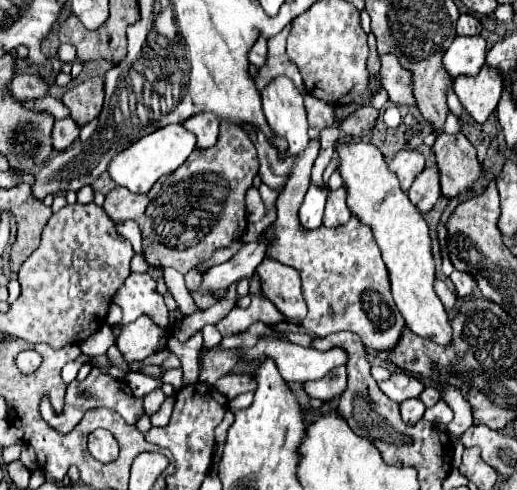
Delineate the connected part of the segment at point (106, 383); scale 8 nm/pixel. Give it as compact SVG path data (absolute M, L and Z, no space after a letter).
M93 368L91 374L89 374L83 382L73 380L71 384L68 384L67 394L65 394L65 410L63 410L63 414L55 414L53 408L49 406L49 400L47 400L47 398L41 400L41 404L39 404L39 412L41 412L43 420L45 420L51 428L55 428L55 430L67 434L67 432L71 432L71 430L79 424L79 420L83 418L86 411L101 407L107 407L115 410L115 412L119 412L119 414L125 418L127 424L135 424L135 422L137 422L137 420L139 420L144 414L143 400L135 398L133 394L129 394L129 392L127 392L117 380L113 380L111 376L101 374L99 368Z

